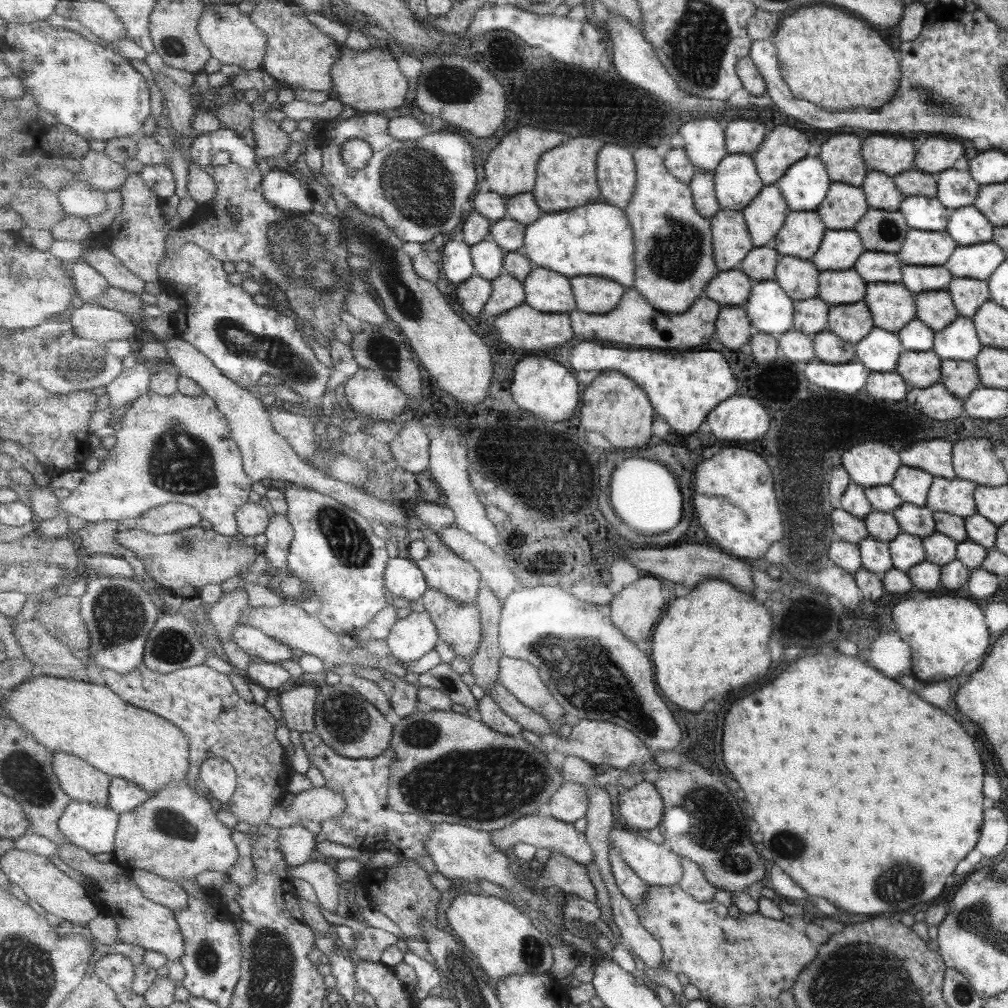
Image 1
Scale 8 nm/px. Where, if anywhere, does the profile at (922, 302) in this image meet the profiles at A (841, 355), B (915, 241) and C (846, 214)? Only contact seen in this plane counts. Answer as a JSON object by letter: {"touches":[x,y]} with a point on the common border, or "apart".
{"A":"apart","B":"apart","C":"apart"}

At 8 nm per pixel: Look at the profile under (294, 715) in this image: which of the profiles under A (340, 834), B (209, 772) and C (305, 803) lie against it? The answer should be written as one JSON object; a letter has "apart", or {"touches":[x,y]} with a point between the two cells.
{"A":{"touches":[307,731]},"B":"apart","C":"apart"}

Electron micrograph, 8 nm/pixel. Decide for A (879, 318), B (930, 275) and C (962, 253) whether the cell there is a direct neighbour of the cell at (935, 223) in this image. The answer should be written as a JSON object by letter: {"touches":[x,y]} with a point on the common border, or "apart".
{"A":"apart","B":"apart","C":"apart"}

